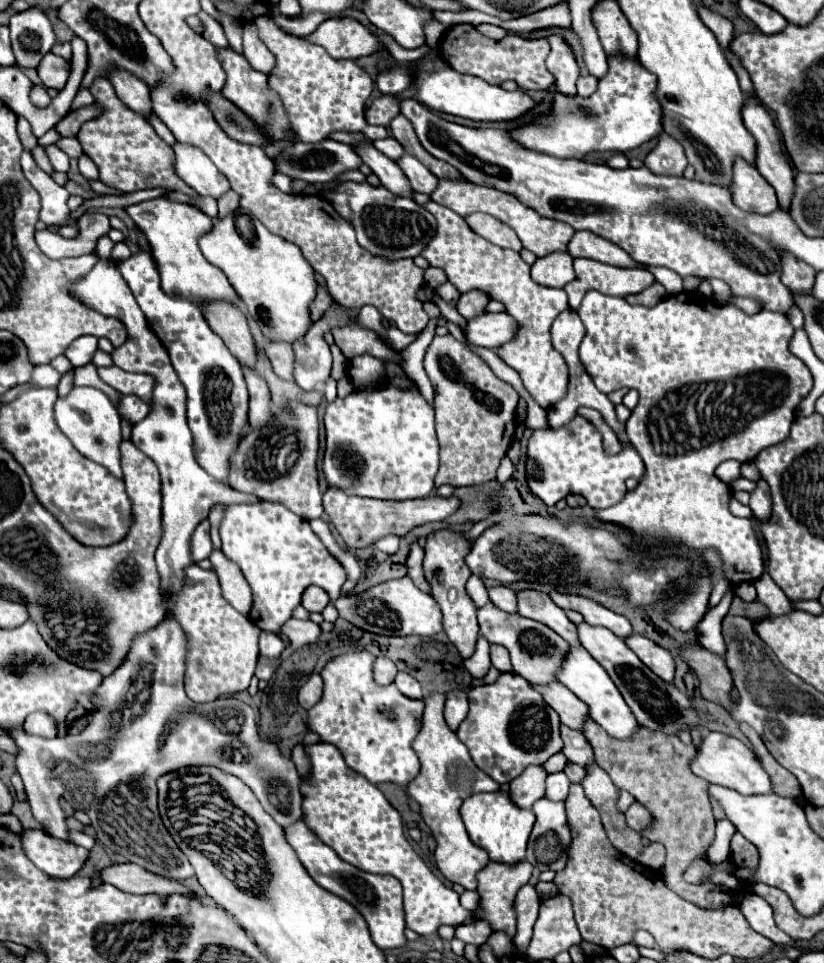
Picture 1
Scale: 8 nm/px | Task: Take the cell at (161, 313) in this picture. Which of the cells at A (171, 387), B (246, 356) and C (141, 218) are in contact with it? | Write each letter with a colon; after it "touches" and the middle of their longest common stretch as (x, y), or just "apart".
A: touches (175, 372)
B: touches (220, 337)
C: touches (168, 292)

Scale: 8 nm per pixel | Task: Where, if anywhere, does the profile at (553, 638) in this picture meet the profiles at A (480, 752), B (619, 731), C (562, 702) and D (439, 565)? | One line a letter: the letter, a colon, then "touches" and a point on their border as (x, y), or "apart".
A: touches (522, 676)
B: touches (562, 663)
C: touches (543, 683)
D: touches (478, 622)

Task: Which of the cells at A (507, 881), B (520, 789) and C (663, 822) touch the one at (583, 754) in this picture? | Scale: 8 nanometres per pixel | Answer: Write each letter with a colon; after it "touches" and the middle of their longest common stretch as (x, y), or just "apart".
A: apart
B: apart
C: touches (589, 743)

